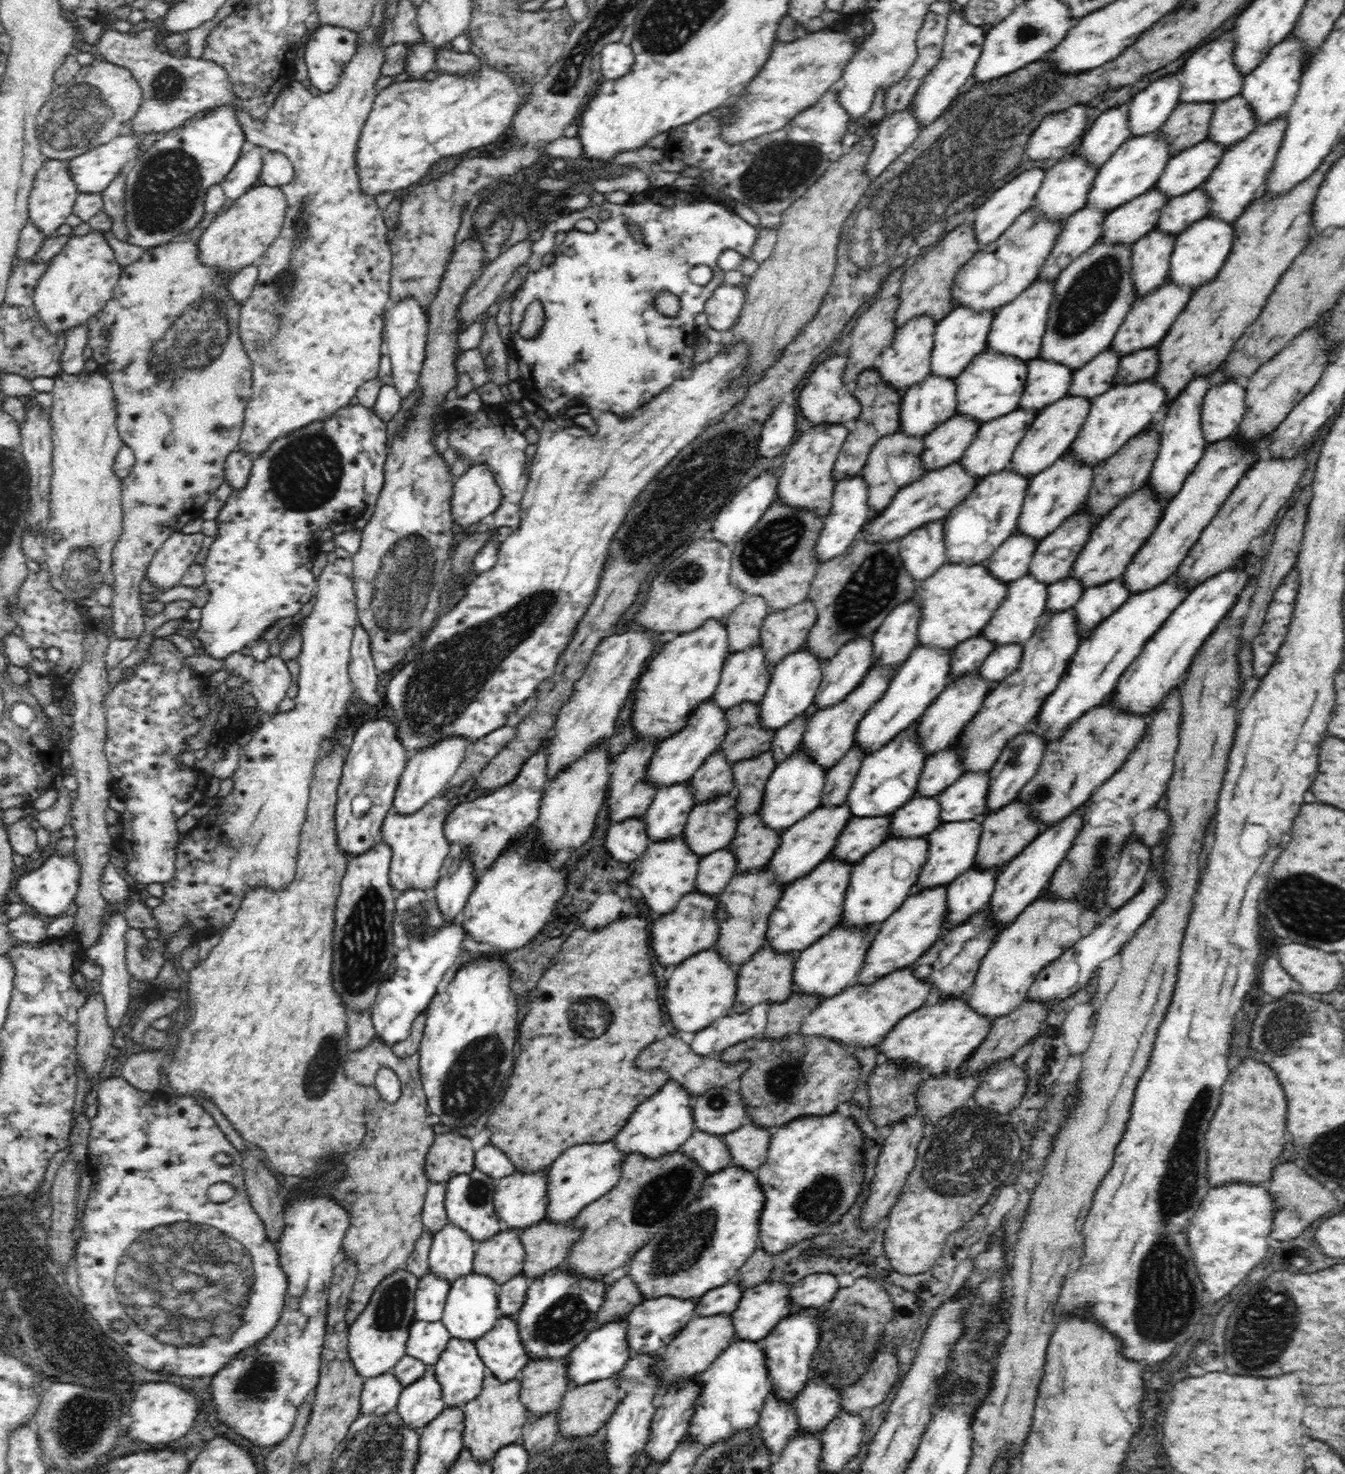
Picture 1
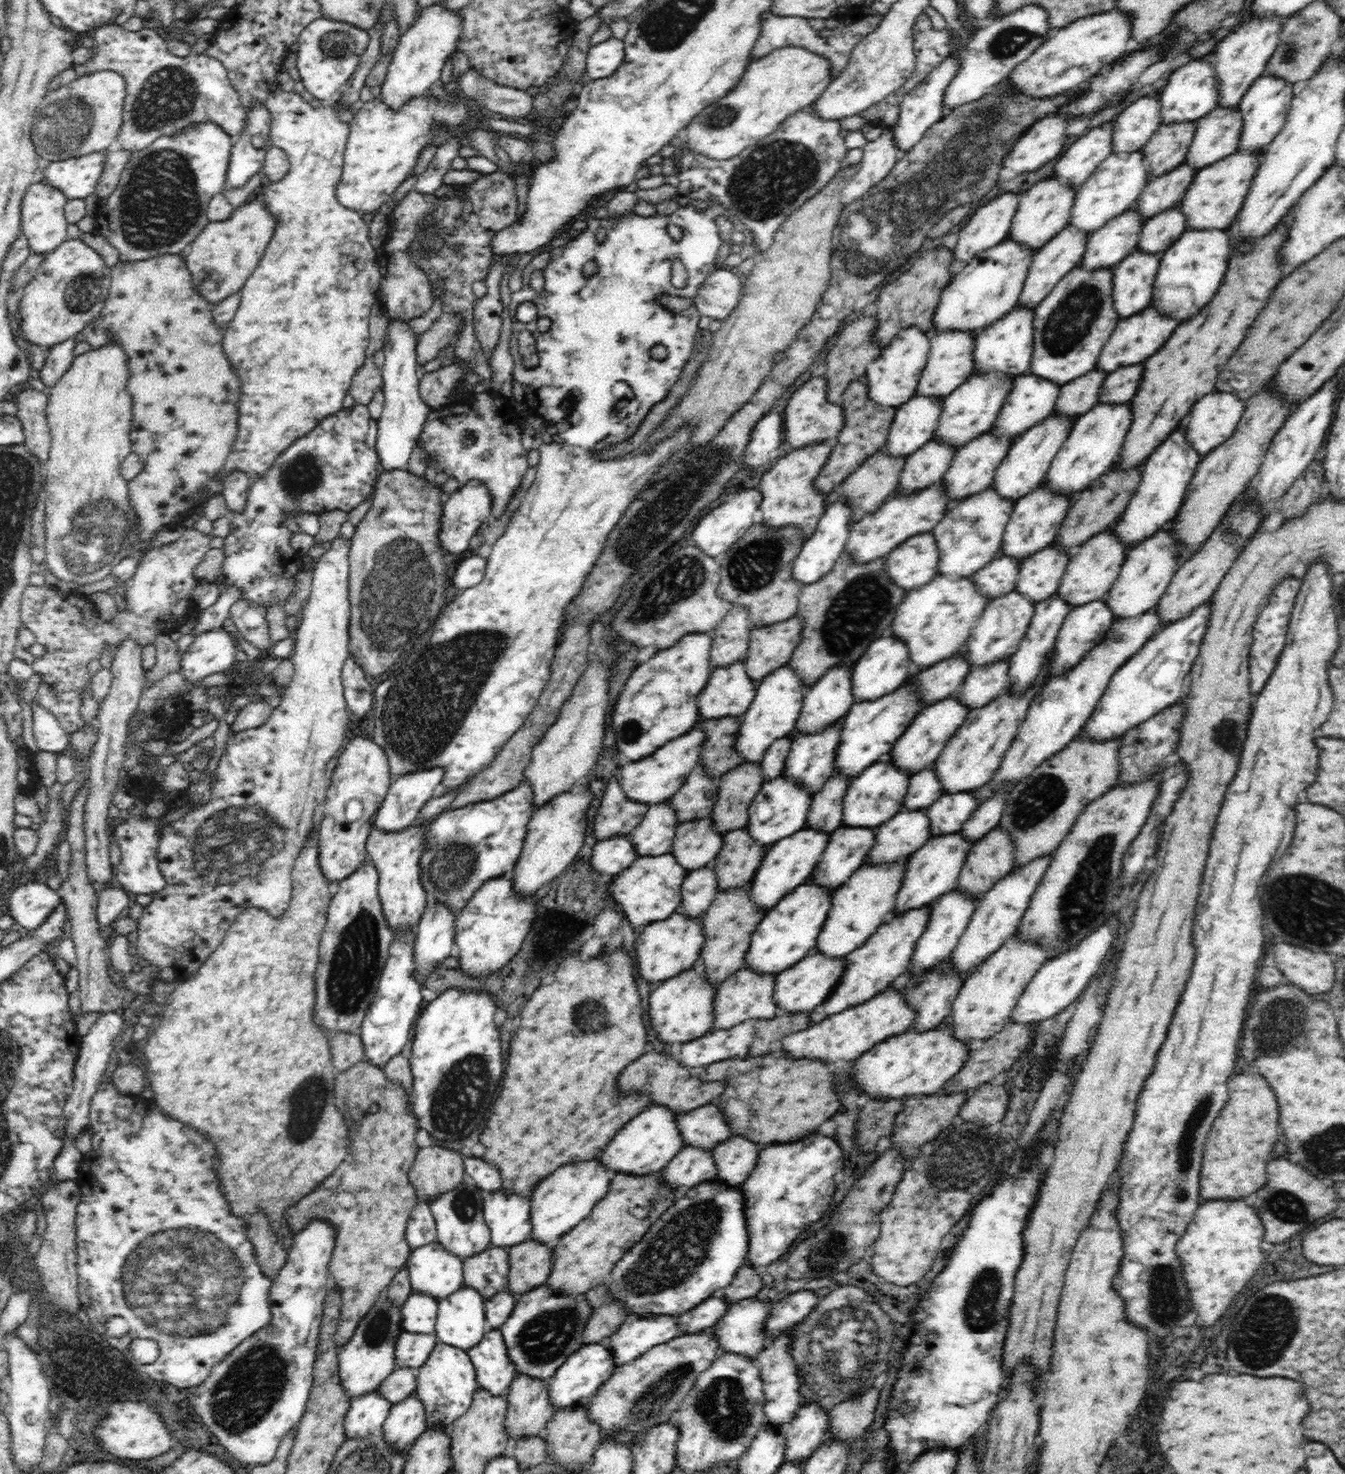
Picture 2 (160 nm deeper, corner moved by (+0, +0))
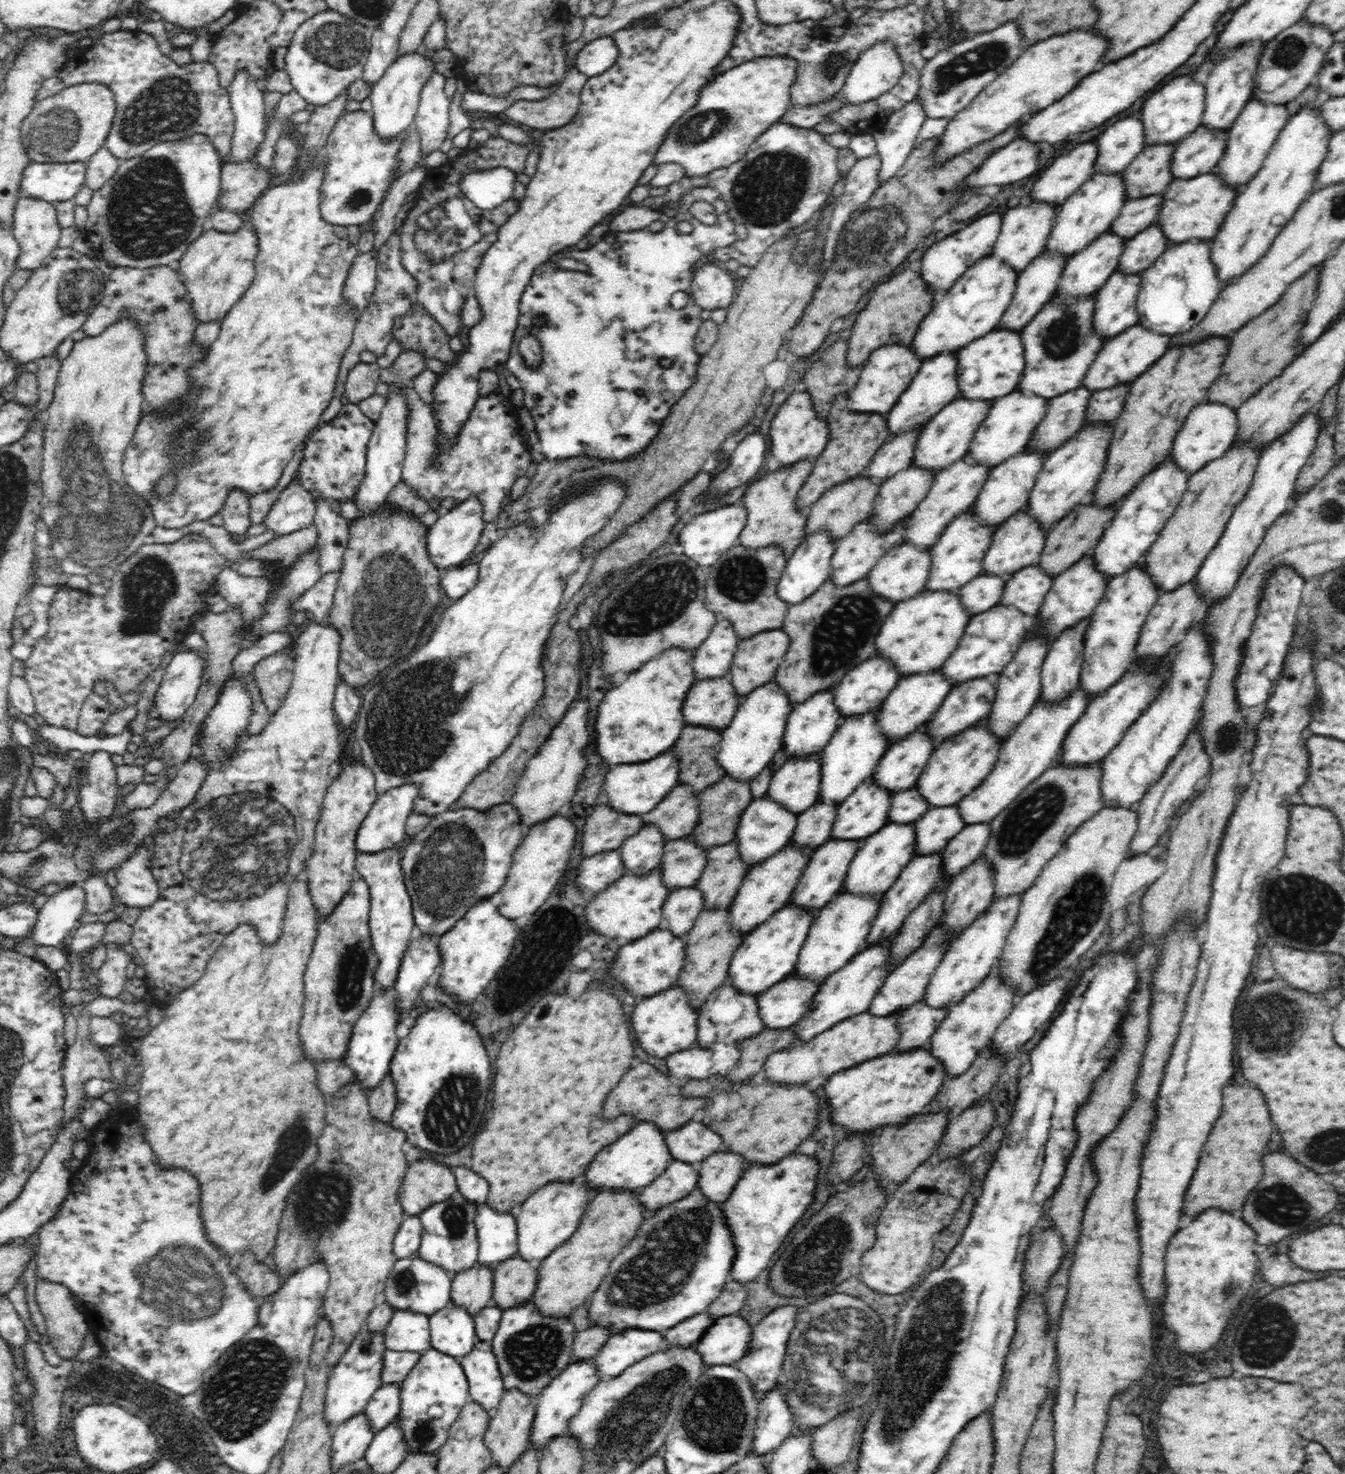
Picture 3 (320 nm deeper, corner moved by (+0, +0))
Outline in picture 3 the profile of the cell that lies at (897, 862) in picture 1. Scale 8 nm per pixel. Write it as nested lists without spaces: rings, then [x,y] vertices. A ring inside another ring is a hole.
[[[842,891],[825,904],[815,914],[807,940],[800,950],[799,964],[794,969],[794,974],[804,976],[804,979],[826,981],[828,976],[849,964],[865,947],[868,933],[879,912],[880,903],[879,896]]]

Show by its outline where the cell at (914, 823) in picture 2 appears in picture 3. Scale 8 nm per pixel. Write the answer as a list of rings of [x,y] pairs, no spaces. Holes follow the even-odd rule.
[[[888,822],[860,842],[859,849],[849,862],[848,872],[844,879],[842,891],[851,891],[852,894],[882,895],[892,888],[893,882],[900,876],[902,869],[915,857],[916,835],[915,825],[912,822]]]

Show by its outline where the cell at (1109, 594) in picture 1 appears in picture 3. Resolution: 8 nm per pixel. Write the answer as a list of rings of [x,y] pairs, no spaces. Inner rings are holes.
[[[1090,617],[1076,626],[1062,630],[1049,644],[1041,666],[1039,699],[1060,702],[1079,686],[1079,674],[1084,660],[1085,630]]]

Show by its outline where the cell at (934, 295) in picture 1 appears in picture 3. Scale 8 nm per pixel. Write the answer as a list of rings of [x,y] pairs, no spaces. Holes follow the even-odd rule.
[[[907,269],[876,286],[867,304],[858,313],[853,324],[853,333],[847,340],[847,365],[861,366],[876,349],[889,343],[910,344],[919,329],[919,324],[933,309],[935,300],[933,294],[925,288],[920,272],[916,273],[914,270]]]

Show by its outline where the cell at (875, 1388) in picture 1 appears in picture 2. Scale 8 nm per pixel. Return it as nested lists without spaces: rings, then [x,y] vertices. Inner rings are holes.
[[[878,1387],[868,1388],[861,1395],[844,1400],[828,1411],[830,1430],[827,1437],[846,1442],[861,1438],[874,1420],[879,1391]]]

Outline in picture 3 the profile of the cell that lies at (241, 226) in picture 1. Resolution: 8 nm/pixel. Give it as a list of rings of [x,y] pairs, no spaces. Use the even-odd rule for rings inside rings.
[[[241,226],[236,231],[210,229],[190,244],[179,260],[179,279],[190,295],[191,310],[195,310],[200,323],[220,320],[242,298],[254,280],[258,251],[258,234]]]

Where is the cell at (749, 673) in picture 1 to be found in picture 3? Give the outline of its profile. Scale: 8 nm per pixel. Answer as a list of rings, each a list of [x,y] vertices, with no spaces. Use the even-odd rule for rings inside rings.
[[[728,676],[696,681],[683,704],[686,725],[725,729],[742,702]]]

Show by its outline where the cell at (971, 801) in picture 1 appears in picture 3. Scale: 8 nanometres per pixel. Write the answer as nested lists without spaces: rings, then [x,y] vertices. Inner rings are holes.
[[[956,804],[930,807],[914,822],[915,856],[943,852],[946,845],[966,826]]]

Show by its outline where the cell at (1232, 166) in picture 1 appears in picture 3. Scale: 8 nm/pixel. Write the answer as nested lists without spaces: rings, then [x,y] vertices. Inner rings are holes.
[[[1217,170],[1190,179],[1176,179],[1163,193],[1163,205],[1155,224],[1167,238],[1169,245],[1198,239],[1213,239],[1232,208],[1240,189],[1223,182]]]

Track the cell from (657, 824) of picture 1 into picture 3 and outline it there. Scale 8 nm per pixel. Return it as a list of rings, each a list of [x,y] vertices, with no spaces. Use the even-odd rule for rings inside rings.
[[[643,824],[642,828],[627,838],[619,851],[629,874],[645,874],[660,866],[666,840],[659,826]]]

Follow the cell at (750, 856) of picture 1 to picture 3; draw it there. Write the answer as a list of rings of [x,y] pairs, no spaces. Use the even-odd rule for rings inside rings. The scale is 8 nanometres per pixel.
[[[734,840],[728,844],[715,845],[707,849],[706,866],[695,884],[695,887],[702,891],[705,908],[728,907],[734,900],[744,875],[749,870],[750,866],[740,858],[737,842]]]

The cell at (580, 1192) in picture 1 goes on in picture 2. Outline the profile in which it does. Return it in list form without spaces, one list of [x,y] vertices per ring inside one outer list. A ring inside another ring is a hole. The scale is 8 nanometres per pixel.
[[[588,1160],[580,1164],[566,1164],[552,1172],[552,1176],[544,1178],[532,1189],[530,1239],[546,1242],[554,1250],[558,1241],[568,1234],[593,1210],[594,1205],[607,1193],[614,1172],[607,1166],[600,1166],[598,1160]]]

